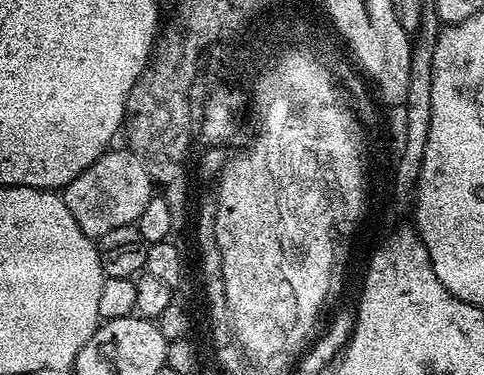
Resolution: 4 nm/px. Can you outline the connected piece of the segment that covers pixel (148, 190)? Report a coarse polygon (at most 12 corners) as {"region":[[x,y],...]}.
{"region":[[128,148],[109,149],[62,192],[95,240],[137,223],[154,185]]}

